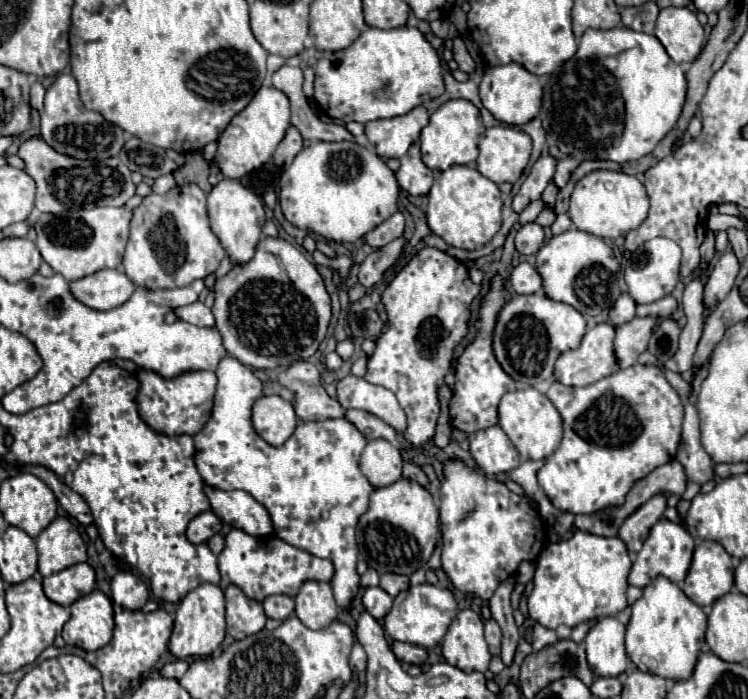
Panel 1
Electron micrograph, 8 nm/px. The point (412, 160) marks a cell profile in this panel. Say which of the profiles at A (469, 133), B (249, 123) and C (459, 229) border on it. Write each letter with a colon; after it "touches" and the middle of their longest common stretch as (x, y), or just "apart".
A: touches (423, 160)
B: apart
C: touches (431, 185)

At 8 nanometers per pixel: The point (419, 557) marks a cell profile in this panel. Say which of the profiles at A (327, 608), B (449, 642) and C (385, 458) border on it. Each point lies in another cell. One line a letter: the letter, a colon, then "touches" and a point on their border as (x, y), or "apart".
A: apart
B: apart
C: touches (388, 484)

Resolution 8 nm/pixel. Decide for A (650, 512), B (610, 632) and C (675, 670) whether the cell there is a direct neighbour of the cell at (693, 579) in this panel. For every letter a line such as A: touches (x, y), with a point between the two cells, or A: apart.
A: apart
B: apart
C: touches (691, 599)

